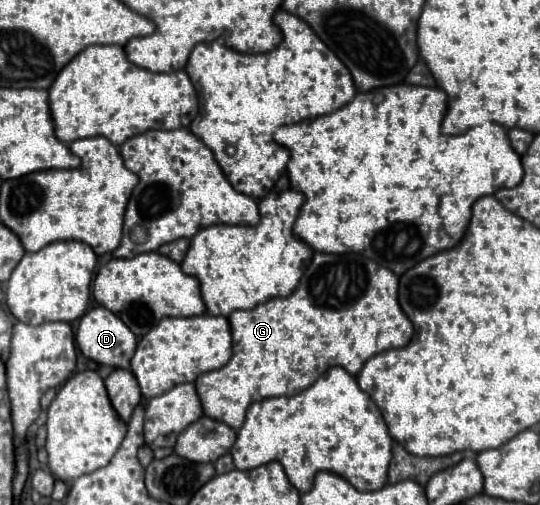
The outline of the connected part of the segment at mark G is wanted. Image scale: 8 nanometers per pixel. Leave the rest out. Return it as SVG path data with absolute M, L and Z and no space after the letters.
M316 252L298 288L290 296L272 298L252 310L236 310L228 320L232 326L234 354L220 370L204 372L196 380L196 390L202 400L204 414L234 430L242 426L250 404L270 396L294 396L306 390L332 366L342 366L356 376L368 358L390 348L406 346L414 332L412 322L398 308L398 276L362 254Z

